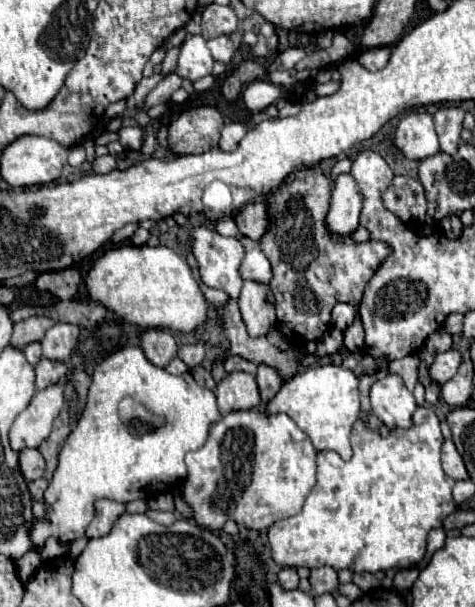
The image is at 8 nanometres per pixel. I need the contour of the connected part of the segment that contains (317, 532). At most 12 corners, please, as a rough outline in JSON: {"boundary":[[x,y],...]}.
{"boundary":[[439,418],[317,454],[279,566],[415,566],[455,512]]}

